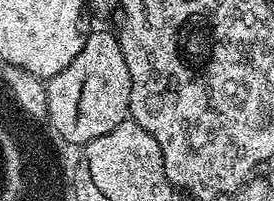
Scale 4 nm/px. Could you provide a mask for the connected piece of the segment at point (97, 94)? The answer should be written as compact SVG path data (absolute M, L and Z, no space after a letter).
M89 31L78 58L62 74L47 77L46 87L51 129L61 135L65 145L83 146L94 142L94 138L102 138L102 134L110 134L114 126L129 119L130 106L130 70L126 70L117 33Z

